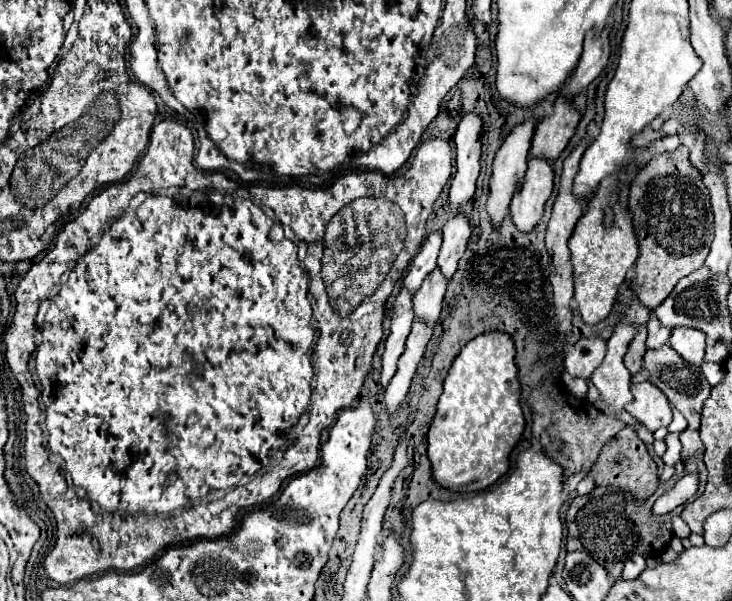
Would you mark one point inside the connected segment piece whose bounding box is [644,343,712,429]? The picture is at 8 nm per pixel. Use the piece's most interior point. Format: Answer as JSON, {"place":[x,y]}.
{"place":[686,388]}

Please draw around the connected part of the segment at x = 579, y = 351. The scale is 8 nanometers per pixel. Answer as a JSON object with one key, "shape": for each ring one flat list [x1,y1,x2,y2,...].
{"shape":[[586,337,572,345,564,357,564,371,572,377,590,379,606,357,606,341,602,337]]}

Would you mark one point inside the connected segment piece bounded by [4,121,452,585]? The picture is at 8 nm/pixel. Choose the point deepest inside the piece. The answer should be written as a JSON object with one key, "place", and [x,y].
{"place":[225,298]}

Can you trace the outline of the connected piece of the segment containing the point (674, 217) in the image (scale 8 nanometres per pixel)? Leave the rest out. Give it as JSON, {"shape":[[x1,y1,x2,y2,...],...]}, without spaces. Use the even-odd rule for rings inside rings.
{"shape":[[680,145,672,153,660,153,640,169,630,183,628,209,640,245,632,289,646,307,656,309,666,301,682,277,704,265,714,233,708,189,702,183,700,171,688,159,688,147]]}

